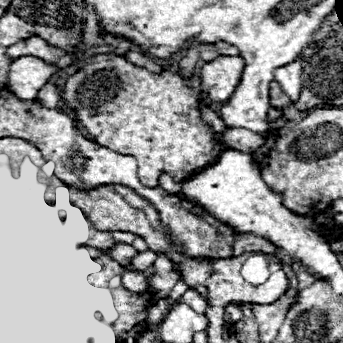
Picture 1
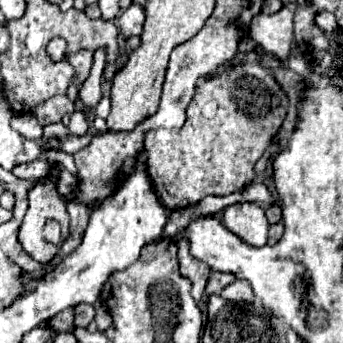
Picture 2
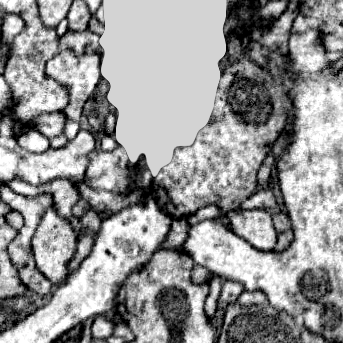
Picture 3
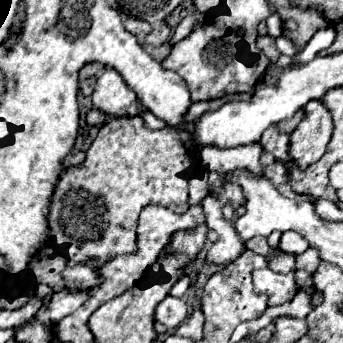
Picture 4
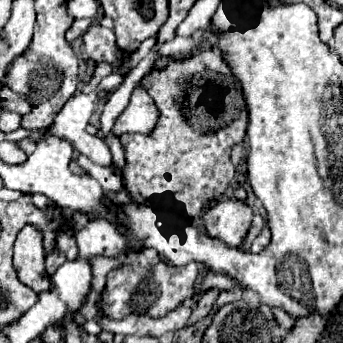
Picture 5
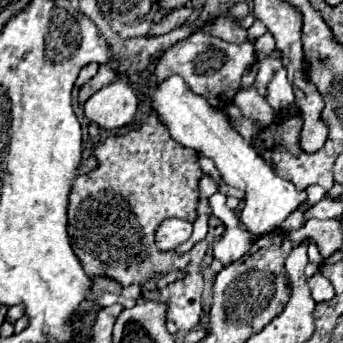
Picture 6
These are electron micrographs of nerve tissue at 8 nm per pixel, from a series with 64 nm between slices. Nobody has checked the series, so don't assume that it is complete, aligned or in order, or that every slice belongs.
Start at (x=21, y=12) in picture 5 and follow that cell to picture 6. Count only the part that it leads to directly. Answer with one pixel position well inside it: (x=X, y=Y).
(x=295, y=324)

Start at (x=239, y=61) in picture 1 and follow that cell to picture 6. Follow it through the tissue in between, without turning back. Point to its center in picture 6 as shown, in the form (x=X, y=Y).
(x=110, y=107)

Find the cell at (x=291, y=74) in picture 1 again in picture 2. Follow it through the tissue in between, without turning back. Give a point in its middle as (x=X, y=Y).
(x=238, y=291)

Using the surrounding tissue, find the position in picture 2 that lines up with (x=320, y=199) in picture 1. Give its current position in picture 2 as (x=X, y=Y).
(x=114, y=304)

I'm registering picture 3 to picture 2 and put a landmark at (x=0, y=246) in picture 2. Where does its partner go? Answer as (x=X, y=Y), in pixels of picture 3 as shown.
(x=12, y=264)

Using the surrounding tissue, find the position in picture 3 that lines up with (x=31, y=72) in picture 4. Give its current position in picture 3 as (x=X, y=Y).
(x=337, y=221)

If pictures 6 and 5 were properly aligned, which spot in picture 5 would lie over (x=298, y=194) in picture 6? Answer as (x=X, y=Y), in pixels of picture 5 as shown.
(x=23, y=187)

